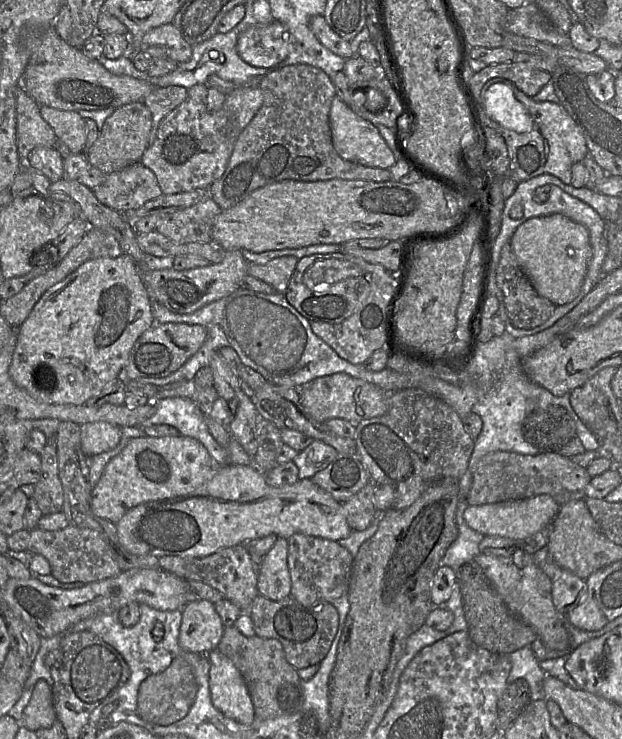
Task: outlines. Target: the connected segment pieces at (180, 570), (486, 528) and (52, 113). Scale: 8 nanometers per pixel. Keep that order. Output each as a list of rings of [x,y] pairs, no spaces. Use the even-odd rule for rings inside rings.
[[[242,544],[222,548],[202,558],[162,556],[157,561],[159,568],[173,573],[182,579],[203,582],[215,588],[242,611],[247,611],[258,595],[257,566]]]
[[[542,494],[516,501],[498,502],[477,506],[468,506],[464,511],[464,520],[473,530],[484,536],[500,536],[510,539],[528,538],[549,523],[553,522],[560,505],[549,495]]]
[[[40,105],[40,114],[51,126],[57,139],[63,141],[71,153],[85,151],[86,123],[77,111],[66,111]]]

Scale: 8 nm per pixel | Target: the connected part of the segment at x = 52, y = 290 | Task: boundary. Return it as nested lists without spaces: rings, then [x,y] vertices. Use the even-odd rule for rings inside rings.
[[[126,254],[117,257],[101,257],[91,259],[80,265],[75,271],[63,280],[51,286],[40,297],[32,308],[28,317],[16,330],[16,345],[8,373],[12,381],[38,401],[49,404],[84,405],[90,398],[98,395],[111,381],[121,376],[121,371],[126,365],[130,352],[137,339],[155,324],[152,315],[151,299],[142,278],[138,265]]]

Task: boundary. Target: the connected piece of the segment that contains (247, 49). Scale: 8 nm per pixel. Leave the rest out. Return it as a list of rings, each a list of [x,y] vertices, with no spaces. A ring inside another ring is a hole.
[[[278,21],[256,24],[239,35],[236,48],[249,65],[273,69],[287,58],[289,38],[286,26]]]

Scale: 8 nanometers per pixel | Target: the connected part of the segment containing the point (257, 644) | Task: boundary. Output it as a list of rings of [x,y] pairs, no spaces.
[[[229,626],[225,627],[217,649],[233,662],[245,680],[254,707],[254,719],[268,720],[302,709],[302,680],[298,670],[288,663],[279,641],[257,635],[247,637],[235,626]]]

